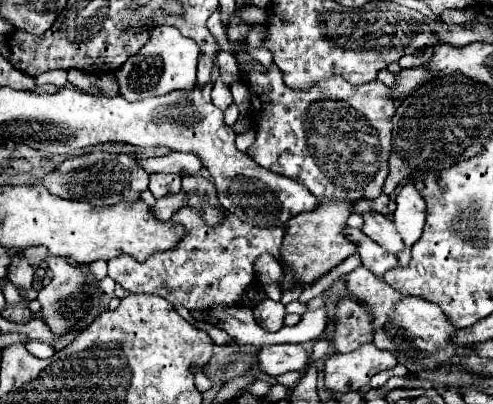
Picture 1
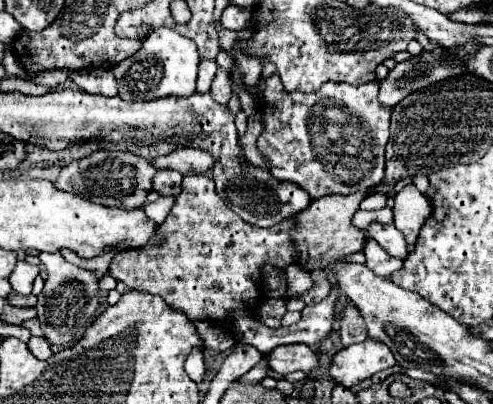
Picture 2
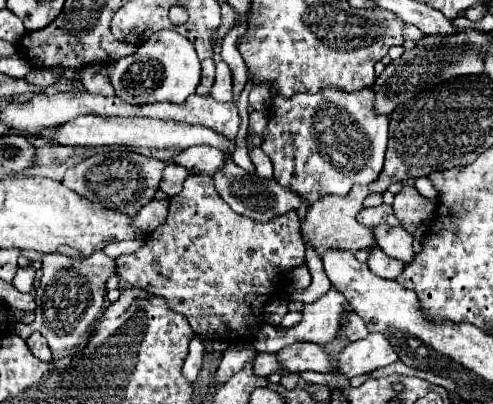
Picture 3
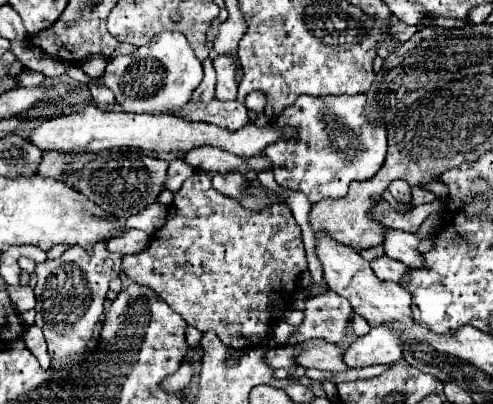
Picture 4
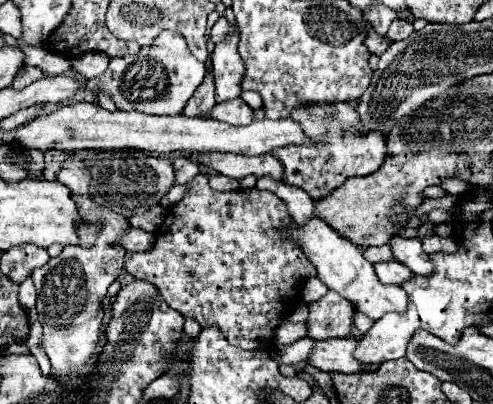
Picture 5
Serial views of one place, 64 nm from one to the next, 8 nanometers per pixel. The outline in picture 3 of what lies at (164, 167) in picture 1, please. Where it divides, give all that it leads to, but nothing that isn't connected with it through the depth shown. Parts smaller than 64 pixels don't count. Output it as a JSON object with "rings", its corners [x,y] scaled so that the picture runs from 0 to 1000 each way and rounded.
{"rings":[[[398,361],[398,366],[377,366],[361,376],[349,401],[373,406],[385,431],[438,431],[442,421],[454,416],[462,391],[467,386],[442,366]]]}

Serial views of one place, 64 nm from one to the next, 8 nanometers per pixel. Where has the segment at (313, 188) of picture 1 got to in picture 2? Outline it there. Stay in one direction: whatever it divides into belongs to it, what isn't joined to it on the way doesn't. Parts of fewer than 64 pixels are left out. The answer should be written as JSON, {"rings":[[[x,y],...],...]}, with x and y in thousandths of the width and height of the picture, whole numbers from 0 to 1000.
{"rings":[[[552,183],[535,203],[531,243],[523,248],[523,272],[531,282],[535,322],[523,342],[523,366],[544,396],[548,431],[572,450],[596,450],[617,465],[633,495],[665,480],[714,480],[722,465],[755,465],[771,455],[779,441],[779,366],[787,351],[787,312],[791,312],[791,272],[771,267],[767,252],[767,203],[751,203],[738,213],[653,208],[645,228],[613,233],[613,228],[576,228],[568,218],[568,198]]]}

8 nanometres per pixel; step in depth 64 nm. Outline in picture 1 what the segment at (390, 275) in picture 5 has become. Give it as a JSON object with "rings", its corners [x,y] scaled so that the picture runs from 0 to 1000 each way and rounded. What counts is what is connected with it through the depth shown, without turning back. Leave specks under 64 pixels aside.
{"rings":[[[706,564],[706,584],[714,584],[714,594],[722,594],[726,604],[726,629],[734,639],[734,653],[759,673],[763,683],[779,683],[787,668],[807,658],[807,639],[791,624],[783,624],[775,609],[767,609],[755,589],[746,589],[742,579],[734,579],[734,569],[718,569]]]}

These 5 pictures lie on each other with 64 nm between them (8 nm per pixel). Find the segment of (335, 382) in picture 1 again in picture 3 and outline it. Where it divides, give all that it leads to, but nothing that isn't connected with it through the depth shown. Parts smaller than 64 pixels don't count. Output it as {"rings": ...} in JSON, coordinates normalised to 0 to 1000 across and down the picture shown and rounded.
{"rings":[[[755,822],[734,842],[710,847],[694,866],[682,916],[698,921],[706,936],[718,936],[791,903],[807,889],[785,837],[773,824]]]}

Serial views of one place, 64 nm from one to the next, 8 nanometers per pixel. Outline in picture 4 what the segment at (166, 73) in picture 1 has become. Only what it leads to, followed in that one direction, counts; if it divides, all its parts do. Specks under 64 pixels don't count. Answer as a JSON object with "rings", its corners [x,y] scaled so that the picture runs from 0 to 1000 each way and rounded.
{"rings":[[[325,79],[304,109],[284,114],[280,129],[219,149],[207,203],[231,228],[235,252],[256,277],[329,282],[381,257],[389,228],[410,203],[410,153],[394,139],[369,79]]]}

